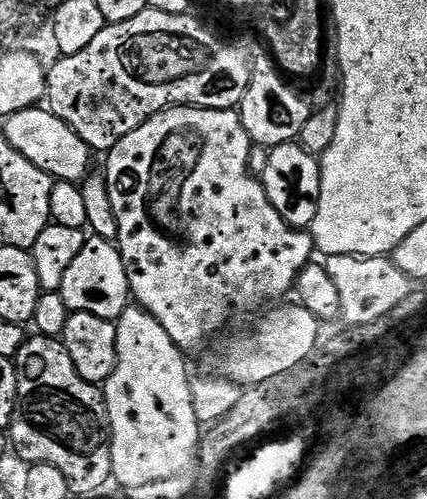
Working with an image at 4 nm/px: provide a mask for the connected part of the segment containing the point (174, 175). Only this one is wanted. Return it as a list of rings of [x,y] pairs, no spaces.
[[[180,105],[169,107],[149,117],[141,126],[133,129],[133,133],[121,137],[121,141],[117,141],[117,145],[113,145],[105,155],[107,159],[105,178],[109,189],[109,201],[113,201],[113,217],[117,217],[119,226],[117,246],[123,258],[125,273],[129,277],[132,300],[159,322],[161,329],[165,329],[165,333],[173,337],[179,350],[184,353],[190,353],[198,347],[205,346],[230,319],[235,319],[238,315],[247,315],[250,311],[262,312],[278,304],[283,299],[282,295],[292,294],[297,278],[316,254],[315,241],[311,238],[310,230],[290,227],[285,217],[281,217],[281,213],[273,209],[262,182],[252,175],[249,167],[251,146],[251,138],[241,121],[238,110],[218,111],[208,107]]]

